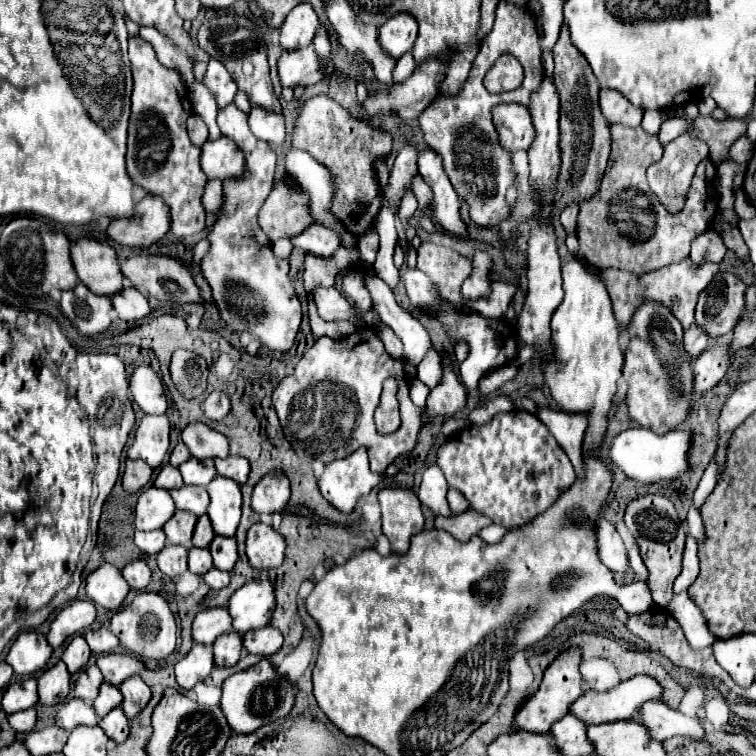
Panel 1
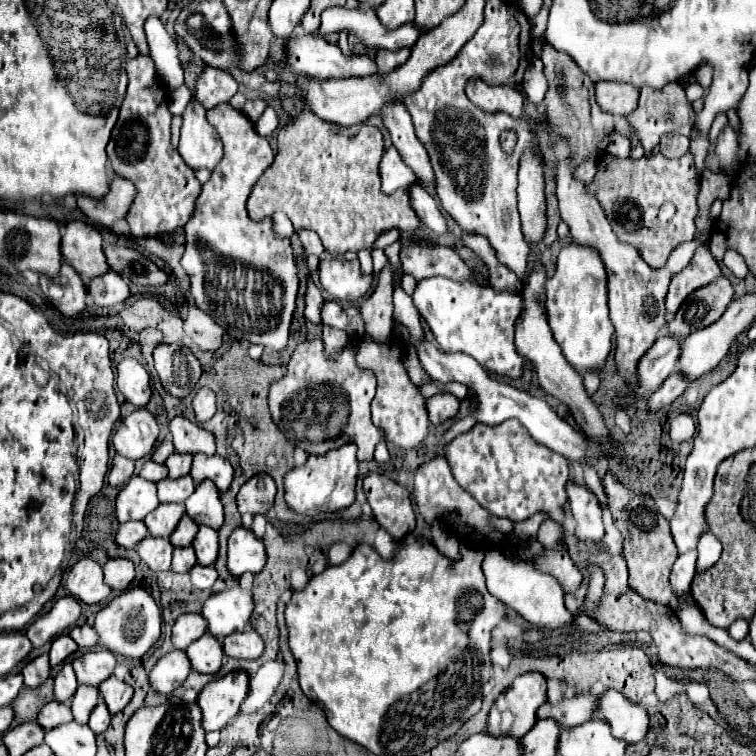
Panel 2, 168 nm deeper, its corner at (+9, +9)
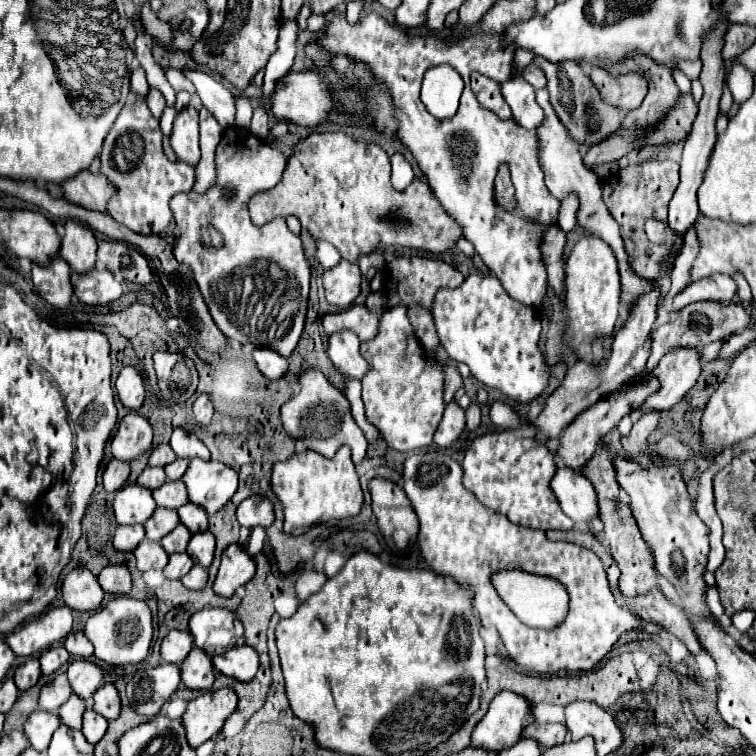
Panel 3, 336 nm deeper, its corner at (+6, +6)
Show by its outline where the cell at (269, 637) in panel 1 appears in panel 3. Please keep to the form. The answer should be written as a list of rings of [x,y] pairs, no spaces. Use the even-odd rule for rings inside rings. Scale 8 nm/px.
[[[235,646],[233,650],[213,656],[211,658],[213,668],[217,672],[221,672],[223,676],[235,678],[239,682],[249,682],[253,680],[253,676],[257,674],[257,666],[259,666],[259,658],[257,652],[249,646]]]

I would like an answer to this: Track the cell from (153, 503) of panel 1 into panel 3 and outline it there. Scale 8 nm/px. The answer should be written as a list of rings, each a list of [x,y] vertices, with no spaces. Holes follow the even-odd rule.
[[[127,484],[115,496],[113,510],[117,524],[143,524],[157,504],[153,502],[151,490],[139,484]]]

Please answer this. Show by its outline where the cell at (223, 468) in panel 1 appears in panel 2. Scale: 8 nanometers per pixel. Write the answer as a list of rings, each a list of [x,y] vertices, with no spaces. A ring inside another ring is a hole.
[[[194,455],[194,463],[192,463],[192,471],[190,471],[190,477],[200,483],[204,479],[210,479],[216,483],[216,487],[224,493],[228,487],[230,487],[230,481],[232,481],[232,467],[230,463],[226,463],[224,457],[220,455],[214,455],[214,457],[208,457],[208,455]]]

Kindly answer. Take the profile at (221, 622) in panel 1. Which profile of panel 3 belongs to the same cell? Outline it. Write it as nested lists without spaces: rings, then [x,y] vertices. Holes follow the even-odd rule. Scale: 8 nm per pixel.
[[[171,630],[163,640],[161,640],[161,660],[165,664],[175,664],[181,666],[181,662],[187,658],[187,654],[193,648],[193,638],[187,634],[187,630]]]

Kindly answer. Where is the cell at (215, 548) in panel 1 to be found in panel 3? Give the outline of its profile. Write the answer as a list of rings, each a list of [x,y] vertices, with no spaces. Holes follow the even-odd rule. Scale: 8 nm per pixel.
[[[197,532],[191,536],[189,546],[187,546],[187,554],[191,556],[191,560],[203,568],[207,568],[213,562],[213,550],[215,550],[215,538],[213,534],[207,532]]]

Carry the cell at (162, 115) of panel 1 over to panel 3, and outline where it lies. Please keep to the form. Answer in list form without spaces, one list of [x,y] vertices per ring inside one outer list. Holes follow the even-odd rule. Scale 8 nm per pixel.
[[[131,94],[99,154],[101,174],[105,174],[117,188],[115,196],[107,202],[107,214],[119,224],[145,236],[159,234],[173,220],[169,200],[177,192],[189,192],[195,184],[195,168],[185,162],[169,162],[163,154],[161,140],[163,134],[159,130],[159,120],[151,116],[145,100]]]

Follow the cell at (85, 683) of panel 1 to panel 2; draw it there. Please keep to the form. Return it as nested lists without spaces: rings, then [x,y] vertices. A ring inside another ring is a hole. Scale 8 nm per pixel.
[[[66,661],[64,667],[60,669],[60,673],[54,679],[54,697],[62,703],[70,703],[76,689],[78,689],[78,679],[74,675],[72,663]]]

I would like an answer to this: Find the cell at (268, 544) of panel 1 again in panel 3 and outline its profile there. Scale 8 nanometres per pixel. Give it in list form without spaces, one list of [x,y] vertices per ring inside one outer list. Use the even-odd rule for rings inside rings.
[[[237,544],[227,546],[221,558],[217,578],[213,582],[213,592],[221,598],[229,598],[235,594],[239,586],[247,584],[253,578],[253,574],[255,574],[253,558]]]

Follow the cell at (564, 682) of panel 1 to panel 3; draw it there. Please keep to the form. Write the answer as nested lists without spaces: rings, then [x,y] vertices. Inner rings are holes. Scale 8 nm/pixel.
[[[499,692],[493,698],[493,702],[489,704],[489,712],[485,714],[485,718],[473,728],[471,746],[483,748],[483,750],[493,750],[493,752],[505,750],[505,748],[517,744],[523,728],[529,726],[529,724],[533,724],[533,714],[531,714],[529,702],[515,692]]]

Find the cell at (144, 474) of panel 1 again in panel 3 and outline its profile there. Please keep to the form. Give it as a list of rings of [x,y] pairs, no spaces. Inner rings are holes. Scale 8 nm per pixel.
[[[111,458],[105,464],[103,486],[105,486],[107,492],[117,492],[119,488],[123,488],[127,478],[129,478],[129,464],[125,464],[121,460],[115,460],[115,458]]]

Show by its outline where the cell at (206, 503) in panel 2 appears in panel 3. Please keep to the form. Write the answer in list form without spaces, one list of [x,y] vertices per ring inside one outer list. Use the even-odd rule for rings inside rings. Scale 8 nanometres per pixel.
[[[189,502],[189,504],[181,506],[181,508],[177,510],[177,514],[179,514],[179,522],[181,522],[185,528],[189,528],[193,534],[207,530],[207,514],[205,514],[205,510],[201,510],[199,506],[195,506],[195,504]]]

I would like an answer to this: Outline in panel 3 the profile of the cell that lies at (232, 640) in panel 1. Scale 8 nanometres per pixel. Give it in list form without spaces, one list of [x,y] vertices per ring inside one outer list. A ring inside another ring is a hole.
[[[193,648],[189,656],[183,660],[179,672],[183,686],[189,690],[209,690],[215,680],[211,658],[197,648]]]

